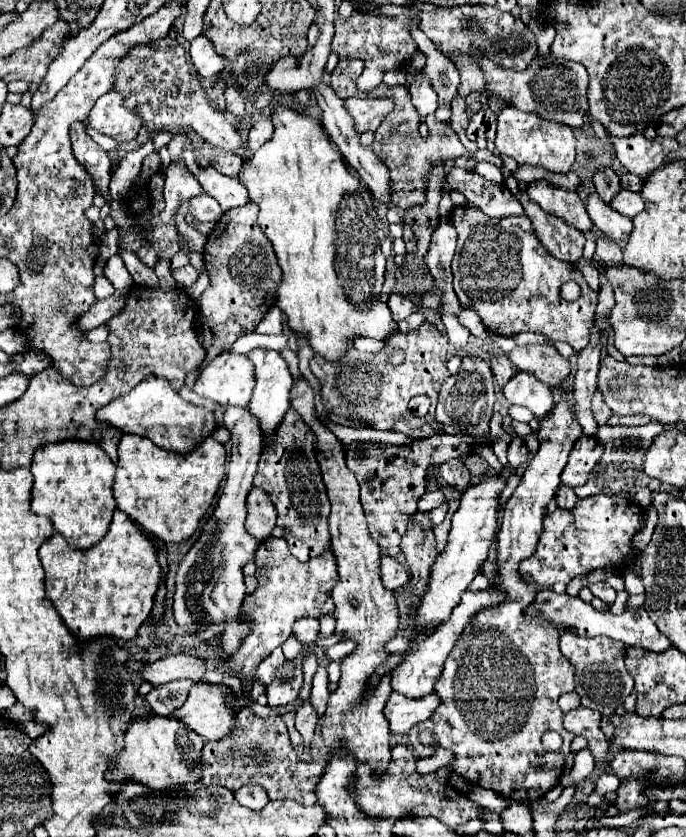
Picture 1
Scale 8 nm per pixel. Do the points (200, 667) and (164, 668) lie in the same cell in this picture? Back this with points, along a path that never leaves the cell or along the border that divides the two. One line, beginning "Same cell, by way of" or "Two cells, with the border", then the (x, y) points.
Same cell, by way of (182, 668)

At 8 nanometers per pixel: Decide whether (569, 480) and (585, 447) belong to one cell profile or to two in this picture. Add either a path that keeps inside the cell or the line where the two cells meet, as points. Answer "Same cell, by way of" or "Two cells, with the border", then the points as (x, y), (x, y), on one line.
Same cell, by way of (572, 462)

